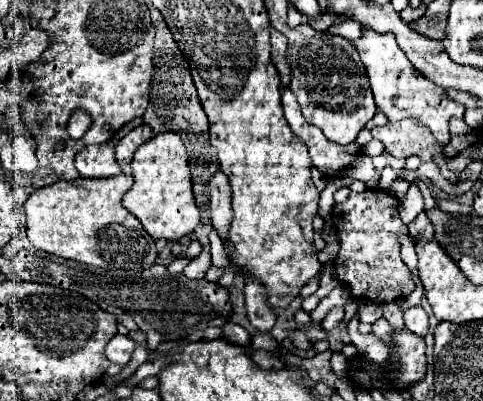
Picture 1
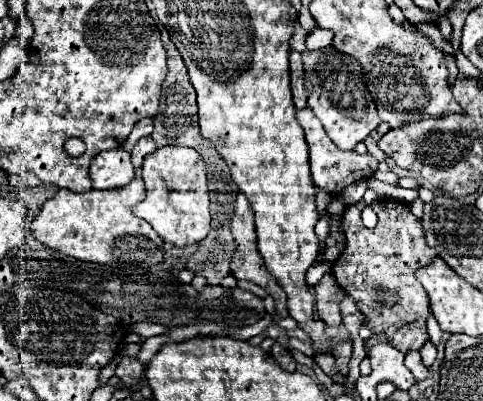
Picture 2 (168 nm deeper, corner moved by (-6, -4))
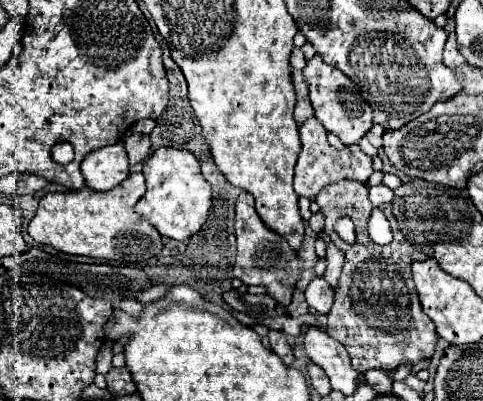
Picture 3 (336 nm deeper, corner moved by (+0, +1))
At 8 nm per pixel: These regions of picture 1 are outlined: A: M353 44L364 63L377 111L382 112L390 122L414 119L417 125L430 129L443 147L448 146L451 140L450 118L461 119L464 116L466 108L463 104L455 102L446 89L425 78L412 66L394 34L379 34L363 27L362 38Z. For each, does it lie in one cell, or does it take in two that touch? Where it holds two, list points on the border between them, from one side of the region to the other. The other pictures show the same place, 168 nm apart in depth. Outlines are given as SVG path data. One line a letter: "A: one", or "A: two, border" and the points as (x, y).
A: one

